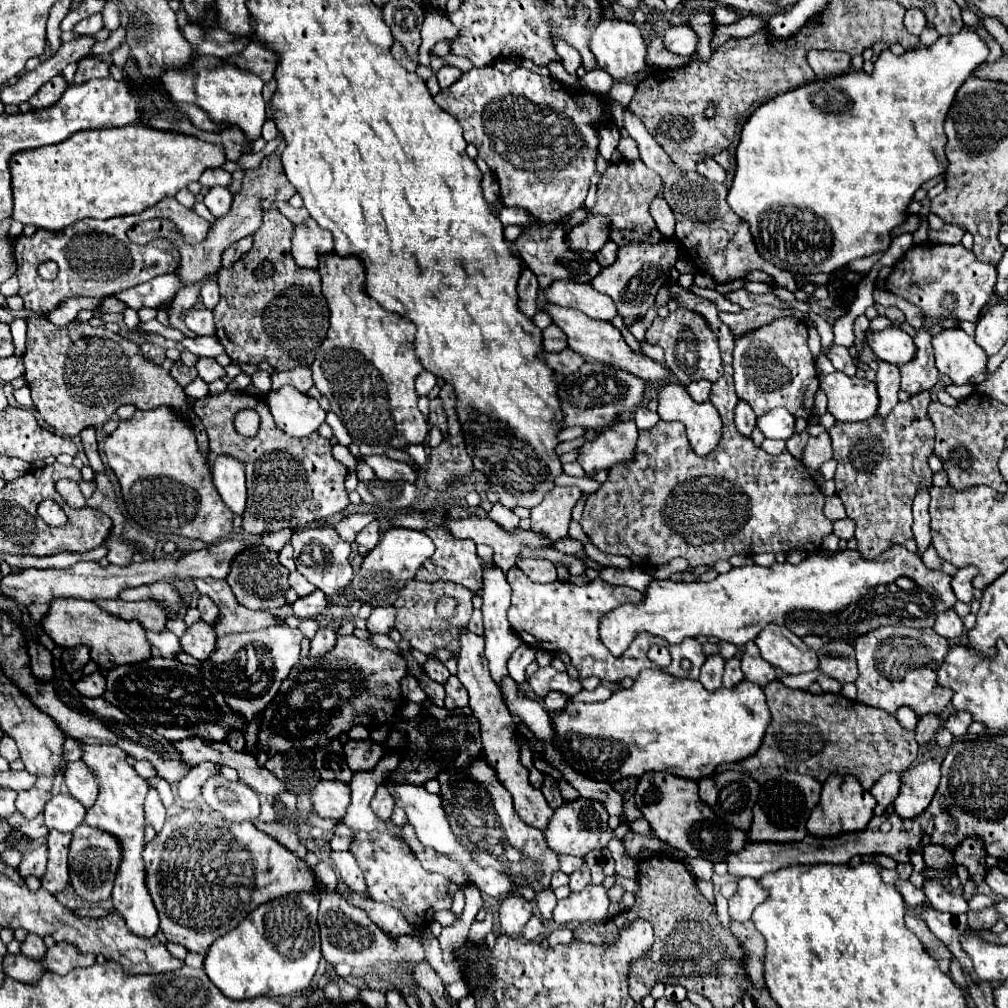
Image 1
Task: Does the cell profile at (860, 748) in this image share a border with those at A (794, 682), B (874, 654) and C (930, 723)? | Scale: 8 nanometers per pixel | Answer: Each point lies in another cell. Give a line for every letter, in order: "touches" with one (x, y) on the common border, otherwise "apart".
A: touches (792, 687)
B: touches (875, 706)
C: touches (916, 737)

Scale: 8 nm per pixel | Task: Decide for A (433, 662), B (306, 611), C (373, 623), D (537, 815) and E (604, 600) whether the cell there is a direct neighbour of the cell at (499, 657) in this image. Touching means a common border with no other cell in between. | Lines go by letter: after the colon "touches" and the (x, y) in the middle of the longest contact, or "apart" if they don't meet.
A: apart
B: apart
C: apart
D: touches (488, 664)
E: touches (507, 610)

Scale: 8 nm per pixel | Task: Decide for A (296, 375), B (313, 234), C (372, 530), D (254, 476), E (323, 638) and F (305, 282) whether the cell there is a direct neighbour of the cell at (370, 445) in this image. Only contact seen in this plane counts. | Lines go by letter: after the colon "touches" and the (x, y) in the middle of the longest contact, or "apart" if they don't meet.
A: touches (311, 375)
B: touches (319, 255)
C: apart
D: apart
E: apart
F: touches (328, 315)

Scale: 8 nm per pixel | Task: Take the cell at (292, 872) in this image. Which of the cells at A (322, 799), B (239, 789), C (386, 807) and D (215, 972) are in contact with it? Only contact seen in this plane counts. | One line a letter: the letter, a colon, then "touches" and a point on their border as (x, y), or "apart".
A: apart
B: touches (234, 821)
C: apart
D: touches (255, 909)

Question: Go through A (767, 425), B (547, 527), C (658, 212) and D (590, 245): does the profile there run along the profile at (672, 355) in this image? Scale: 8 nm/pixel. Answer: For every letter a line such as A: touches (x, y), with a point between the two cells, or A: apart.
A: apart
B: apart
C: apart
D: apart

